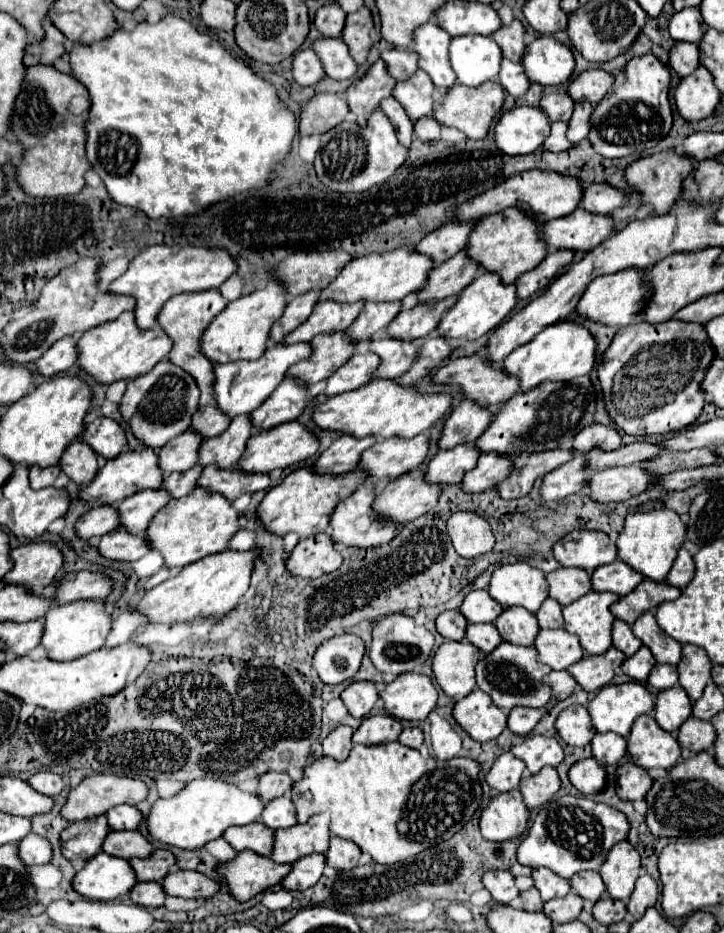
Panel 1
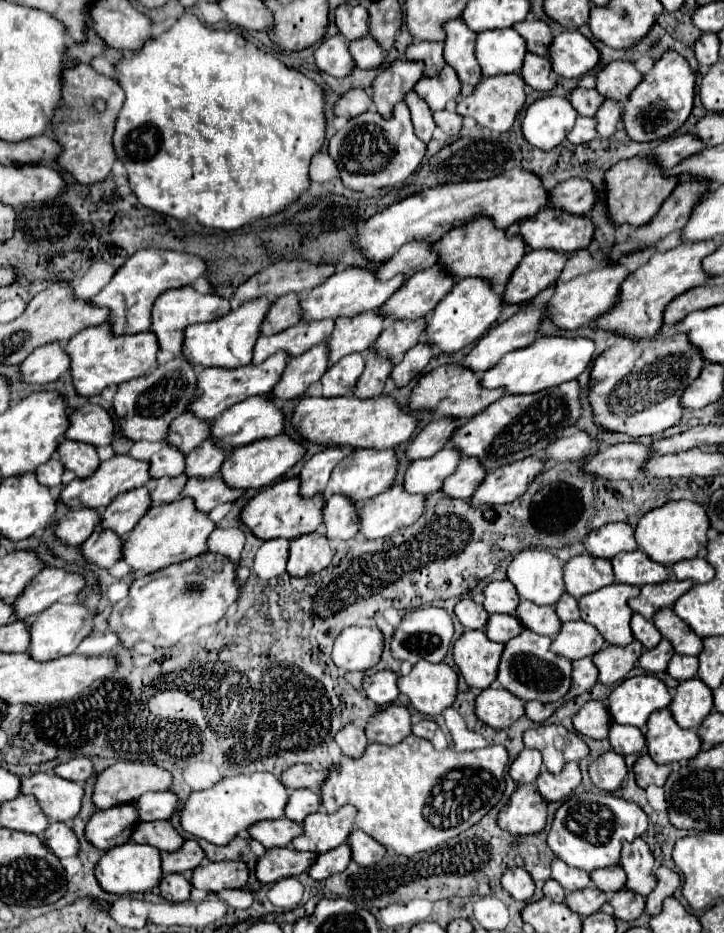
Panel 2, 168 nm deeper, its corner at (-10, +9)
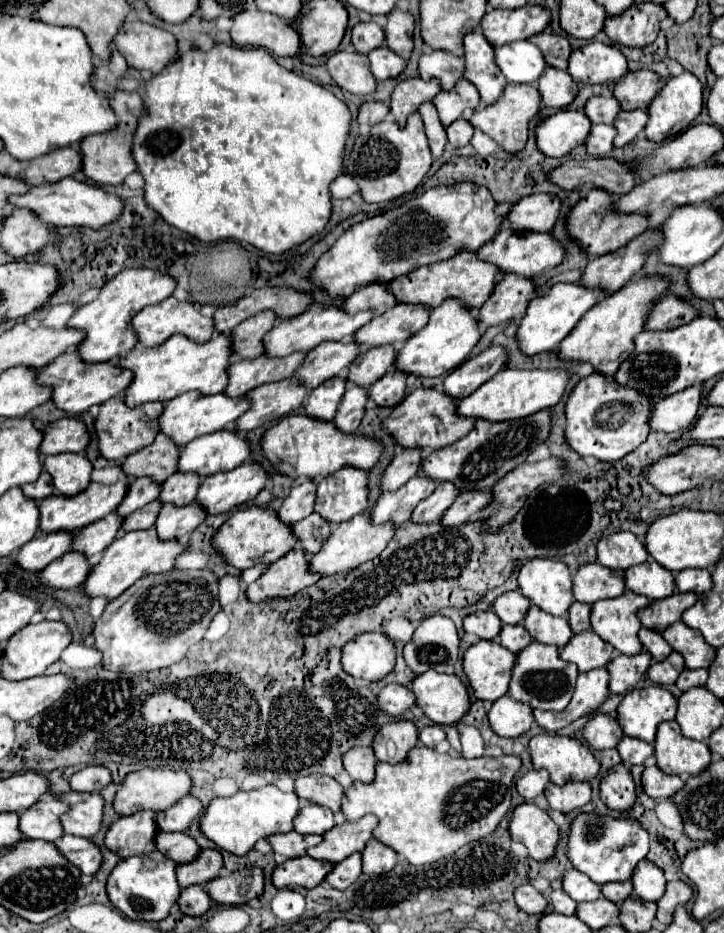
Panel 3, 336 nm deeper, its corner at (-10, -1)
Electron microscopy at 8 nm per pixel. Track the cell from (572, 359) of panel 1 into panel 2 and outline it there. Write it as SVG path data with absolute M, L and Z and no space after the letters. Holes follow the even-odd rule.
M540 336L536 338L534 344L510 352L498 362L498 366L490 368L482 376L482 386L486 388L498 388L504 386L508 394L532 394L540 392L552 386L558 386L566 380L578 378L590 364L592 364L592 354L596 350L596 342L584 336Z

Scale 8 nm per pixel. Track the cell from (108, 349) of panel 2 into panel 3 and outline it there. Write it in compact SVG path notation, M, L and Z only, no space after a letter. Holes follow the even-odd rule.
M66 352L58 356L54 362L44 366L36 372L36 382L40 386L48 386L52 390L52 402L58 410L68 414L82 414L94 404L102 404L108 398L120 396L126 390L126 384L130 384L132 376L130 372L114 366L114 364L84 364L74 352Z

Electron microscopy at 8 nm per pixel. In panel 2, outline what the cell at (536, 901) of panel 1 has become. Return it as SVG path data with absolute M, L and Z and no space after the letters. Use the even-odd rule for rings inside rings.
M548 880L548 882L544 884L542 892L544 892L544 896L552 898L554 902L564 902L564 888L562 888L556 880Z

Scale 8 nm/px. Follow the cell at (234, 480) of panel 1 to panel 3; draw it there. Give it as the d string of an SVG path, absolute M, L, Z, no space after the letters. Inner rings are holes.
M166 504L162 506L154 528L160 540L182 542L204 518L206 512L198 504L190 504L186 508L174 508L172 504Z

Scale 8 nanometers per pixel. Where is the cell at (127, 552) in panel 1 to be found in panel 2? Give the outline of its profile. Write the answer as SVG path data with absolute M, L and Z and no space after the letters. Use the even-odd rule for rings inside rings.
M96 530L82 544L82 552L88 562L108 568L122 560L122 540L114 534L114 530Z

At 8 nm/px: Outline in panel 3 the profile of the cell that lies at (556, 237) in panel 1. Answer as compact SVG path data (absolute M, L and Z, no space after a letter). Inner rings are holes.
M502 228L494 236L494 240L490 240L490 244L484 244L476 254L480 260L492 262L494 266L498 266L500 272L510 272L510 274L518 274L524 278L534 278L534 276L558 266L562 262L564 250L550 234L512 232L510 228Z

